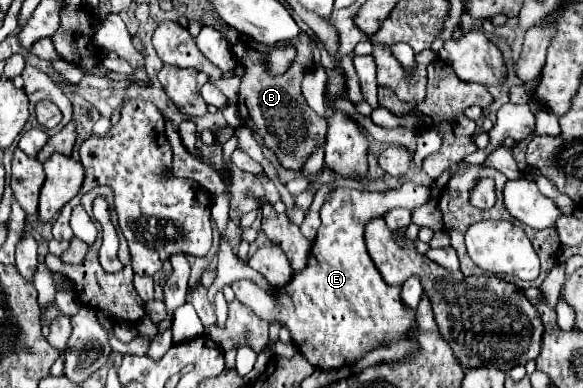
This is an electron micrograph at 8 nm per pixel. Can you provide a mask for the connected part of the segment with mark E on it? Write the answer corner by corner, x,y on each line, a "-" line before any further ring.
343,180
335,186
335,190
331,192
331,198
321,208
321,228
317,232
313,246
311,246
307,266
301,272
295,272
293,278
285,286
271,288
271,290
265,290
251,280
235,280
231,284
235,298
239,302
249,306
257,316
261,316
261,320
265,320
269,324
279,322
283,328
287,328
297,350
315,368
325,370
325,372
341,368
343,364
355,364
367,352
371,352
375,348
409,338
409,328
413,328
413,324
415,324
415,310
403,302
401,286
385,284
385,280
377,272
371,256
367,254
367,248
363,242
363,228
365,228
367,220
379,216
379,204
381,204
379,198
383,198
383,214
387,214
391,208
397,208
397,206
405,206
405,208
413,210
427,202
433,202
433,192
429,186
419,186
413,182
405,182
395,190
367,192
367,190
349,188
349,184

